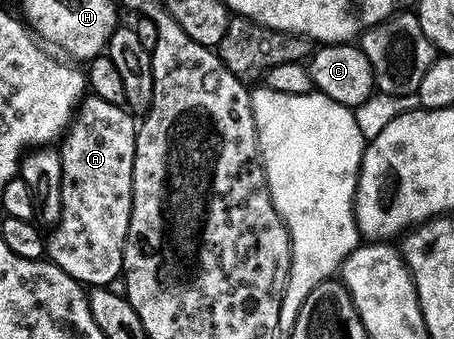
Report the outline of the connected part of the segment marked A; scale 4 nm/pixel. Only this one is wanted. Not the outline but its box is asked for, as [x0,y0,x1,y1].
[47,95,138,287]

